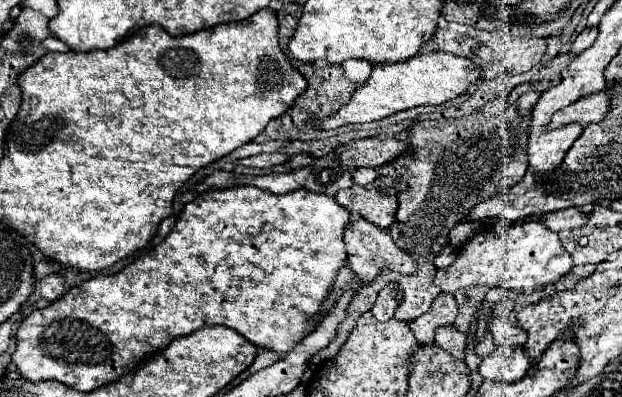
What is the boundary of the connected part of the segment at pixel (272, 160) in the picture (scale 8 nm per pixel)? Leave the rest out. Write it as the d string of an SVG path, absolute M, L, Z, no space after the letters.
M257 154L257 156L251 156L251 158L237 160L237 164L253 166L253 168L271 168L275 164L285 164L287 160L289 160L289 156L285 156L285 154Z

